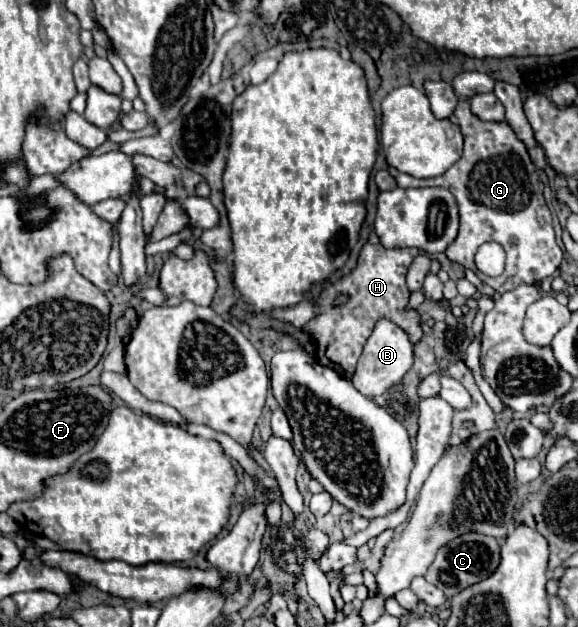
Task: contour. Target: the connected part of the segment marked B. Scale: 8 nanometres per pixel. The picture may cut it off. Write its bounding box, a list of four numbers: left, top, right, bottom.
[350,318,412,398]

